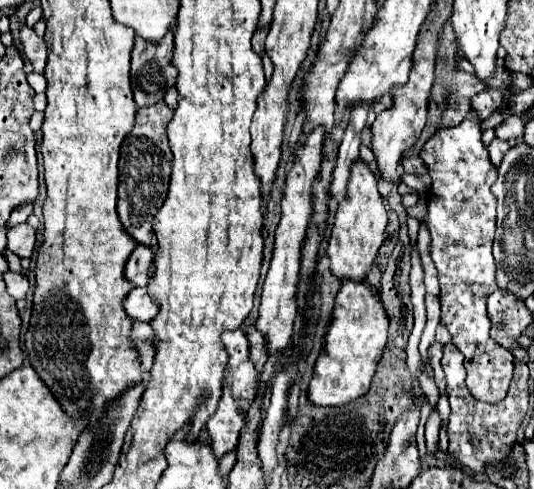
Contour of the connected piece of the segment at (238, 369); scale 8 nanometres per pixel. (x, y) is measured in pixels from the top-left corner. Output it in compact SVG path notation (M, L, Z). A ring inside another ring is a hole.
M242 329L226 331L226 333L222 333L222 341L226 345L226 351L230 353L230 361L226 367L226 377L224 377L224 387L222 387L222 397L218 401L218 409L216 409L214 417L208 421L208 433L212 439L214 453L218 457L236 449L238 435L240 435L242 427L246 425L246 411L256 397L256 383L258 383L258 371L256 371L256 365L250 361L250 341L248 341L246 333Z

